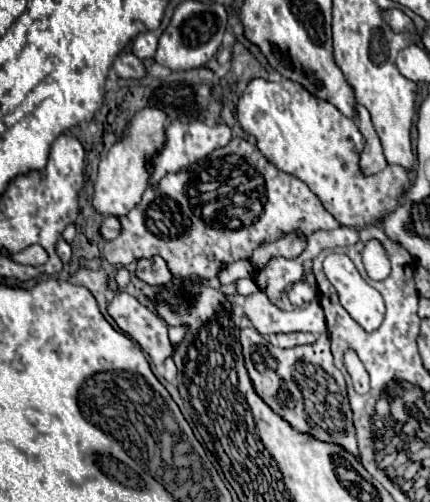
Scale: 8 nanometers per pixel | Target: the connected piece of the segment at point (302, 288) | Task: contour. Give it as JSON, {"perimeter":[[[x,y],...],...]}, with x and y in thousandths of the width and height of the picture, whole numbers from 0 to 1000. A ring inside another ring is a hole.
{"perimeter":[[[700,558],[700,562],[691,562],[691,566],[677,570],[672,598],[677,598],[681,610],[695,610],[695,614],[714,610],[723,598],[733,598],[733,574],[719,570],[709,558]]]}

